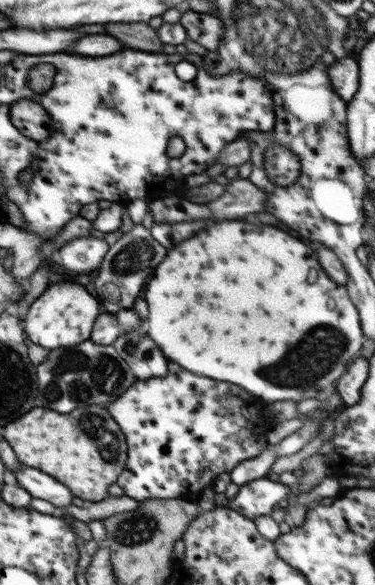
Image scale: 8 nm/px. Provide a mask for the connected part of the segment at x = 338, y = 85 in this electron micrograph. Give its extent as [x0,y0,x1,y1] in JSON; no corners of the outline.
[329,56,359,102]

